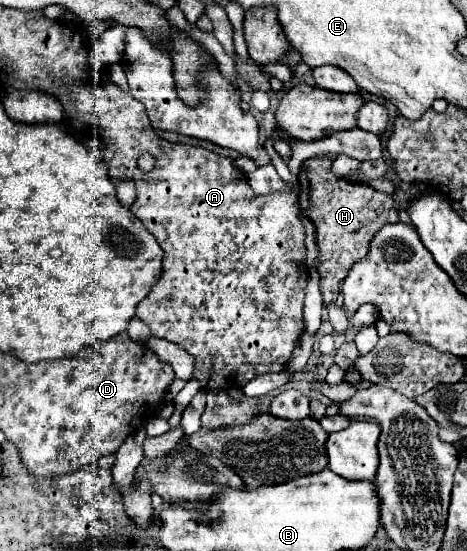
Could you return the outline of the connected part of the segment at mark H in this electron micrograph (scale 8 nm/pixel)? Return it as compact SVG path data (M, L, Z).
M313 157L303 163L299 173L301 193L299 207L307 219L313 221L317 233L317 249L319 249L319 273L321 273L321 295L323 305L327 307L337 299L339 283L345 279L351 265L363 259L369 251L369 243L383 225L399 221L397 207L391 195L381 193L369 185L347 183L341 177L331 175L331 161L335 157Z

